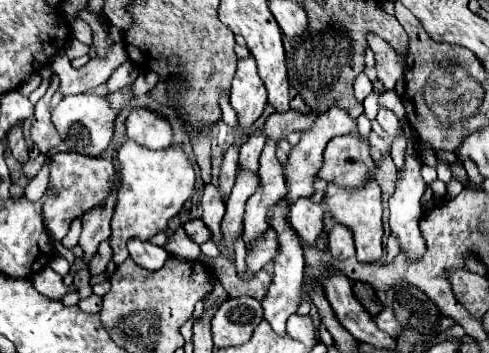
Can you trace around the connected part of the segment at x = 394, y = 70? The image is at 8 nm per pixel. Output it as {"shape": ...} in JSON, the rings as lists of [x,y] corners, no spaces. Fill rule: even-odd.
{"shape":[[[367,36],[367,40],[377,60],[379,82],[383,82],[385,90],[393,90],[395,80],[403,76],[403,68],[399,68],[399,56],[395,56],[395,50],[385,40],[379,40],[377,36]]]}

